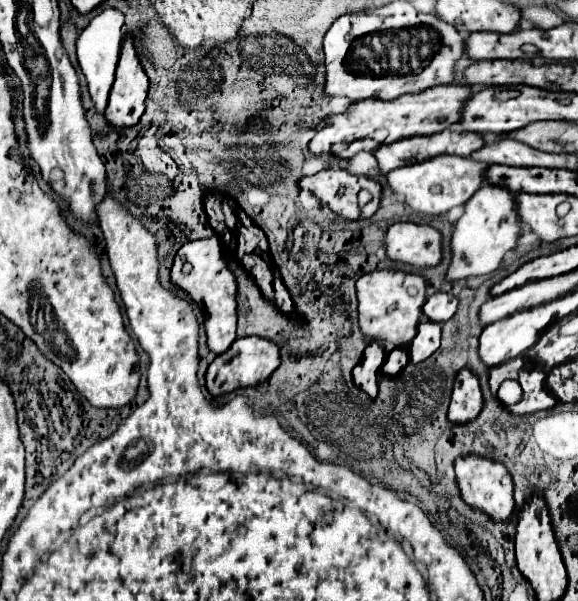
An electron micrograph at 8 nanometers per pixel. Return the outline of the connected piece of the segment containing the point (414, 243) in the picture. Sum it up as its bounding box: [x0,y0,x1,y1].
[386,222,442,268]

